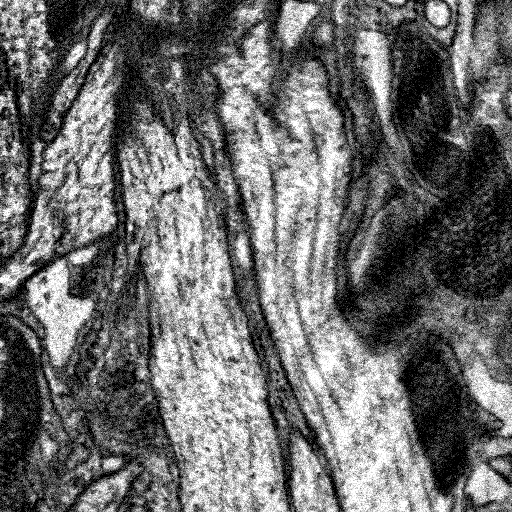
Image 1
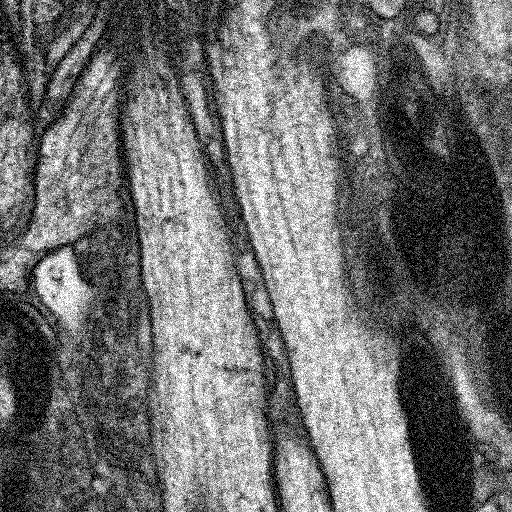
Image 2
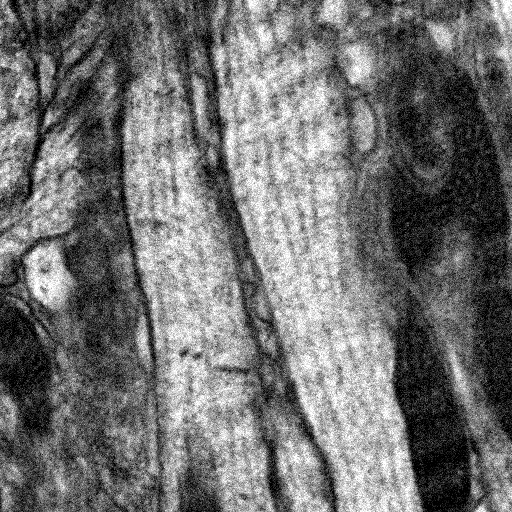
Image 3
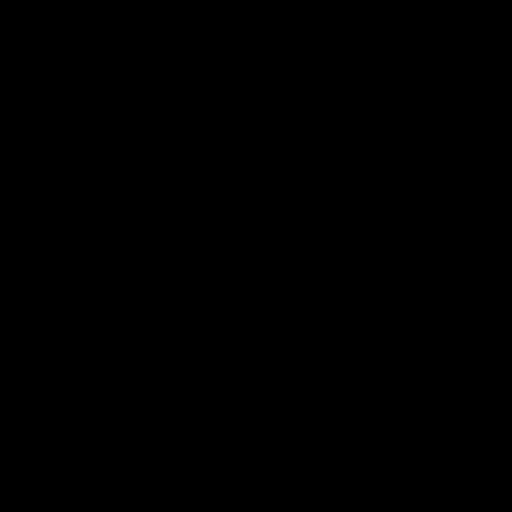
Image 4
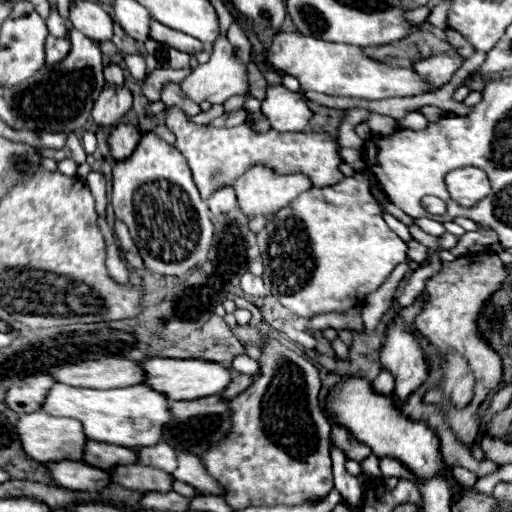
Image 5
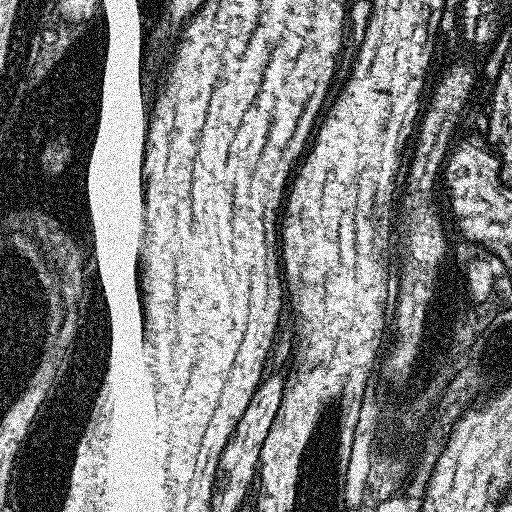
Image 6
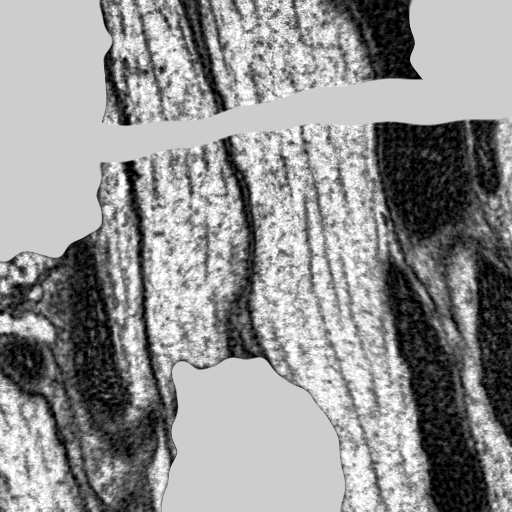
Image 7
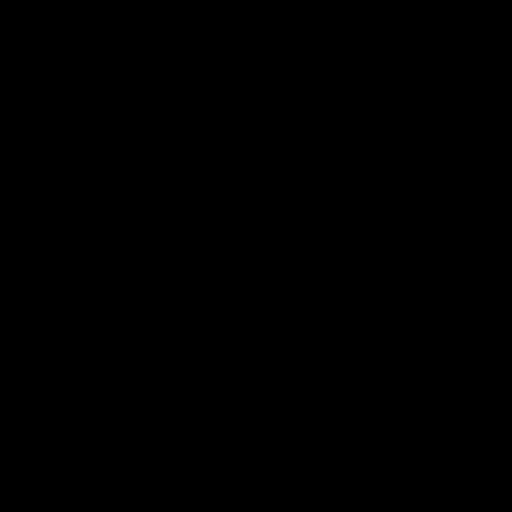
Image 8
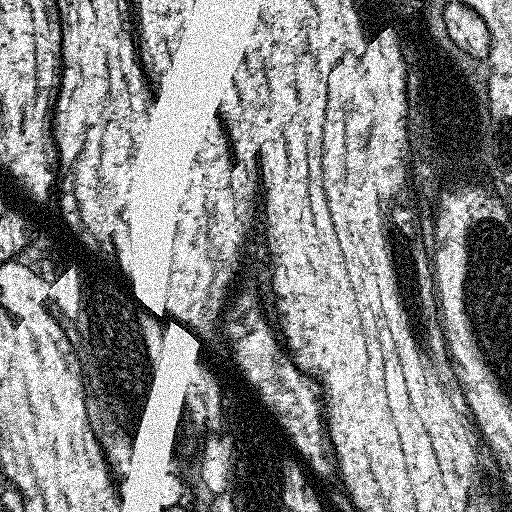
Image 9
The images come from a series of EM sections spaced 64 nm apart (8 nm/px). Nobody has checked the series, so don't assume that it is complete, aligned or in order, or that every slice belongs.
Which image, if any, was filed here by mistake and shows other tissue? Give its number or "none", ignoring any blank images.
5

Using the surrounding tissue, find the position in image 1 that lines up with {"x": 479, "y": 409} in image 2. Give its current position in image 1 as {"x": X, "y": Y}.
{"x": 488, "y": 381}

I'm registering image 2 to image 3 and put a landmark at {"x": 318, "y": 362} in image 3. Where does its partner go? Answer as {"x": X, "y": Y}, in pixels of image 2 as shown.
{"x": 321, "y": 363}

